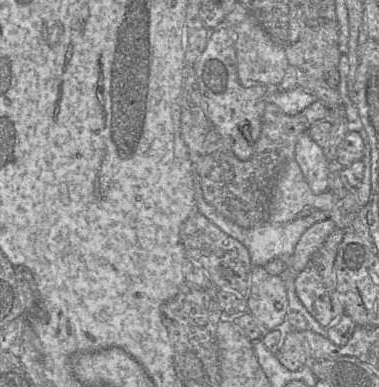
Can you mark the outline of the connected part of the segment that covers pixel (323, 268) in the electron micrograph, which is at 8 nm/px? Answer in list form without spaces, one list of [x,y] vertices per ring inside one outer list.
[[[336,228],[328,236],[319,250],[312,256],[305,269],[298,273],[295,279],[295,289],[300,301],[310,315],[324,328],[328,328],[345,314],[344,305],[339,299],[336,291],[336,276],[334,272],[337,249],[343,237],[343,229]]]

